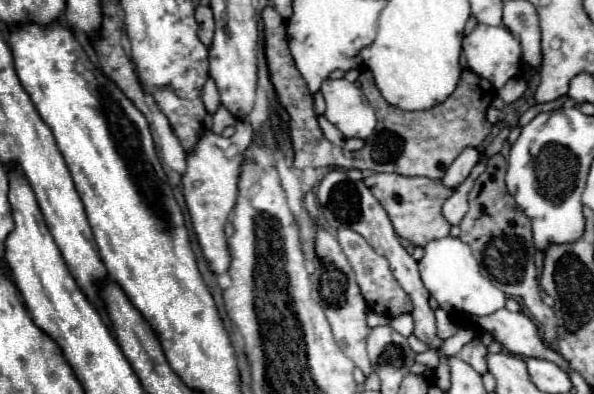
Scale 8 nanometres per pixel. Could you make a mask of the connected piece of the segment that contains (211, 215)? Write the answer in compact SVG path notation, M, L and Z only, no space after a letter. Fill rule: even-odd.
M238 121L236 133L230 139L224 139L222 135L216 135L206 129L202 133L198 145L194 147L194 151L188 153L188 169L182 177L184 199L188 205L192 227L198 235L202 253L208 259L210 271L214 271L214 273L224 273L230 267L230 253L228 253L228 245L226 245L224 225L236 203L240 163L242 163L244 151L248 149L248 143L252 141L252 137L254 137L252 125Z

